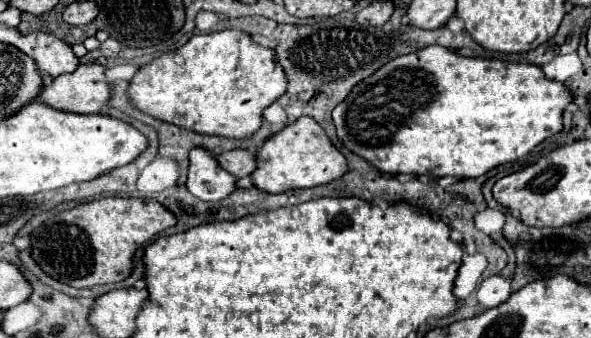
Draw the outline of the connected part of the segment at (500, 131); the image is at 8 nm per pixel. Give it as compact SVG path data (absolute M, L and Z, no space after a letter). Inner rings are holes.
M434 44L398 56L362 80L348 98L334 108L332 120L342 144L382 172L478 178L500 164L526 156L542 140L558 134L562 130L562 112L572 100L574 94L570 88L546 78L540 66L470 58Z

